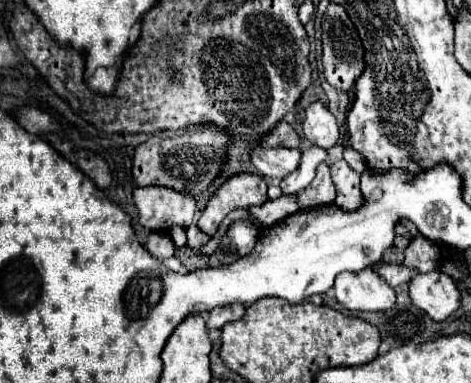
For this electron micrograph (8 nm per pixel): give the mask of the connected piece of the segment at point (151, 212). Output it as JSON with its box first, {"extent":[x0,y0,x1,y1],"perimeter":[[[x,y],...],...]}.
{"extent":[133,186,195,230],"perimeter":[[[145,186],[133,190],[133,200],[143,228],[169,230],[173,224],[189,228],[193,222],[195,200],[189,194],[163,190],[161,186]]]}

